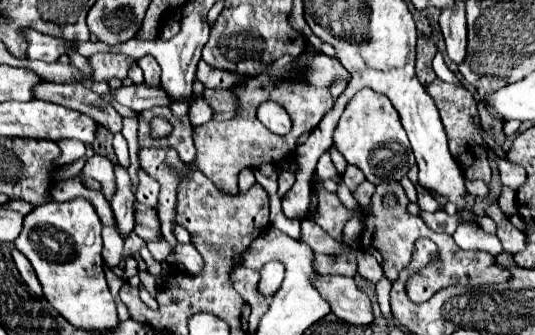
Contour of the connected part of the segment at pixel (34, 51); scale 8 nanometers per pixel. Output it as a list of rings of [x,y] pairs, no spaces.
[[[25,28],[25,40],[27,40],[27,52],[25,56],[29,60],[43,60],[43,62],[55,62],[61,54],[71,48],[69,44],[63,44],[55,40],[53,36],[45,36],[41,32],[35,32],[33,28]]]

